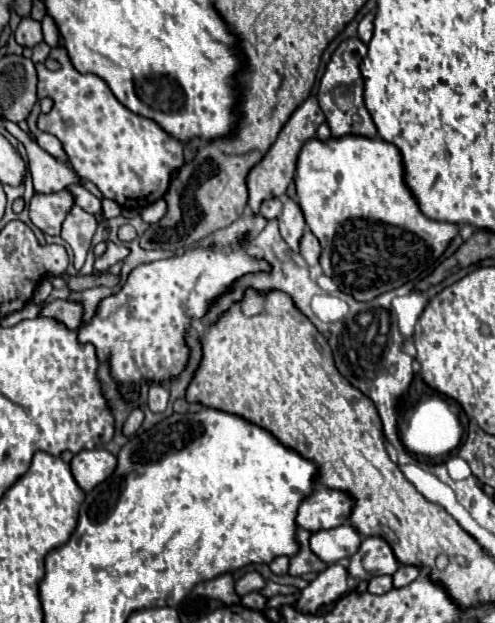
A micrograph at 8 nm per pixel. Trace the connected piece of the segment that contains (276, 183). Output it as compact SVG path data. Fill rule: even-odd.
M311 96L307 98L287 120L287 124L283 126L283 130L279 132L279 138L275 140L275 144L267 150L267 154L261 158L261 162L257 162L249 174L247 174L247 190L249 190L249 208L253 210L253 214L259 214L259 206L263 200L269 198L279 198L281 194L287 192L287 186L291 184L293 176L295 176L295 166L297 166L297 156L303 148L303 144L307 140L311 140L317 132L317 128L325 122L325 116L321 118L321 108L317 104L317 98Z

